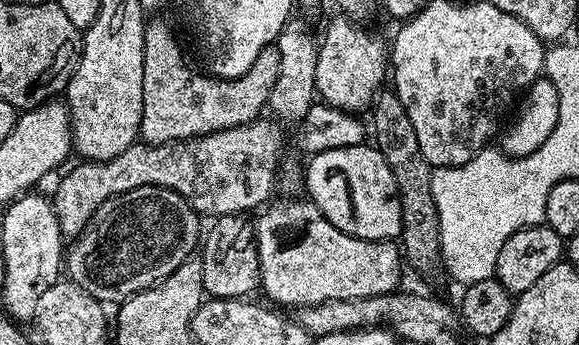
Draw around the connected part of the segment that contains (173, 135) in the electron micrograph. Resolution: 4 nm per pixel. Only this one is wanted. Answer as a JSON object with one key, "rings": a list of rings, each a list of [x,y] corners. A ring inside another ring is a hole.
{"rings":[[[150,19],[146,23],[140,135],[144,143],[166,144],[172,140],[190,140],[250,124],[258,119],[266,111],[275,78],[279,78],[279,50],[276,46],[265,48],[263,54],[255,58],[255,66],[234,80],[219,80],[212,74],[202,72],[185,65],[177,40],[163,21]]]}

